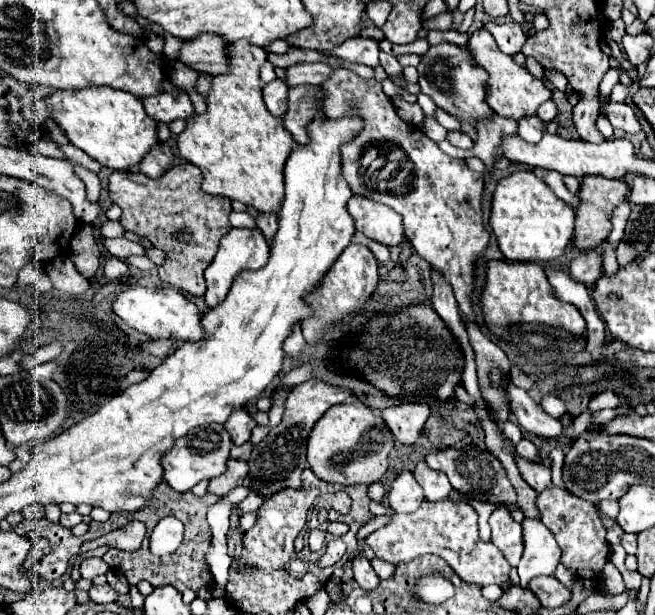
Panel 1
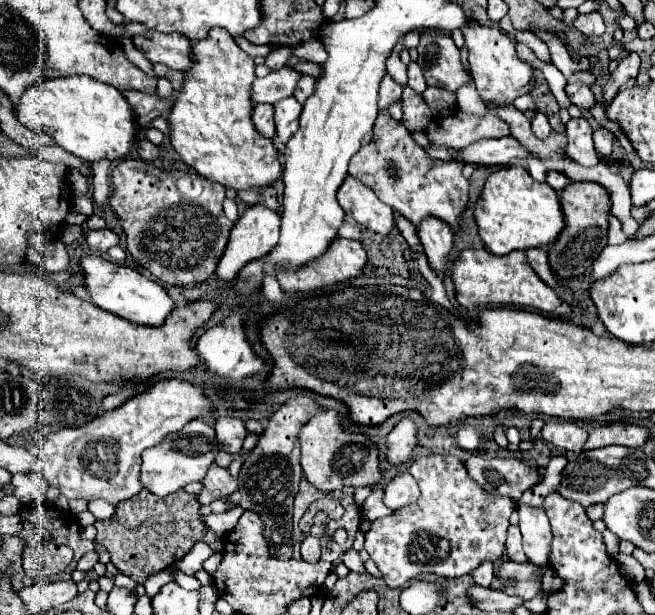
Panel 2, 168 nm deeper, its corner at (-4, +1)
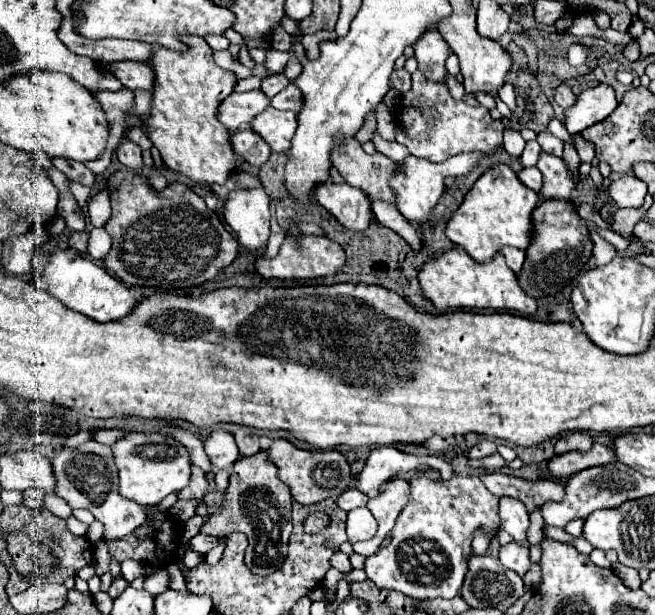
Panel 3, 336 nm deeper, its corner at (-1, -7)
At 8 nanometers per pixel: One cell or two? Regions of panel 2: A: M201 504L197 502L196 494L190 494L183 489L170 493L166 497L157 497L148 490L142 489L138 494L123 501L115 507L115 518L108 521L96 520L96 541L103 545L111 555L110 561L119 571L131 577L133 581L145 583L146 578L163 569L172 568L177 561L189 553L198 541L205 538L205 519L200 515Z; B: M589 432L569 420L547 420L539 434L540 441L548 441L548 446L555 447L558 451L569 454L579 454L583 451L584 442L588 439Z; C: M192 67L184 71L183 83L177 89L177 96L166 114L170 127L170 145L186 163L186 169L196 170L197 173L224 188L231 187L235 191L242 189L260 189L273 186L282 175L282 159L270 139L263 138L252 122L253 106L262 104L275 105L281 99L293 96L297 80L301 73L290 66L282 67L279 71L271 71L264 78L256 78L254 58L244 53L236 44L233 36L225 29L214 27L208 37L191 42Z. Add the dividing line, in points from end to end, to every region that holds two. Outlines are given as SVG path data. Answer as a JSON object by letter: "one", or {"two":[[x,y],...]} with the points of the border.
{"A":"one","B":"one","C":{"two":[[257,78],[251,83],[248,92],[248,99],[253,105]]}}

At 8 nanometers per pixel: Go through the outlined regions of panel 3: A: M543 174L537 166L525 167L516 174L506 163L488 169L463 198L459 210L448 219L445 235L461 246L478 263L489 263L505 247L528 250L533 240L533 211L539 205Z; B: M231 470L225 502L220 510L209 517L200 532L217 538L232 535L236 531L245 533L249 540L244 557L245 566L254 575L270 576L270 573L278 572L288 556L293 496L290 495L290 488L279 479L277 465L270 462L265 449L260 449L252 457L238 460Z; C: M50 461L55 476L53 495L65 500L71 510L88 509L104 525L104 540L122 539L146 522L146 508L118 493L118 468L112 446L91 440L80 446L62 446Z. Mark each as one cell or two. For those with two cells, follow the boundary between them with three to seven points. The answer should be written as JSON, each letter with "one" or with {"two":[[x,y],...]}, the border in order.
{"A":{"two":[[518,174],[518,178],[536,193]]},"B":"one","C":"one"}

